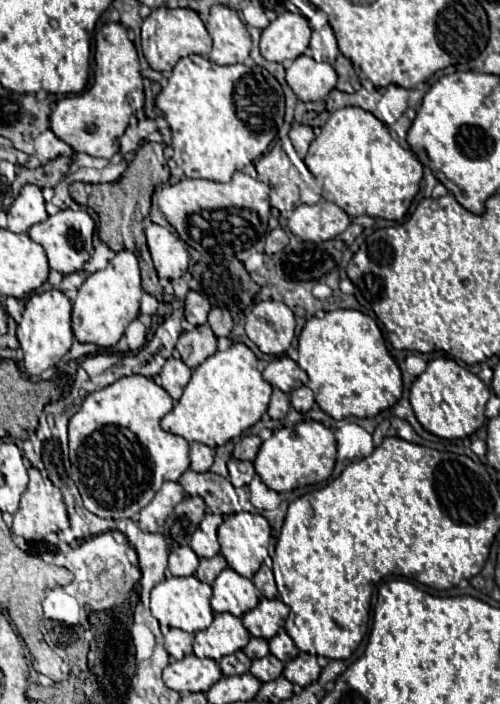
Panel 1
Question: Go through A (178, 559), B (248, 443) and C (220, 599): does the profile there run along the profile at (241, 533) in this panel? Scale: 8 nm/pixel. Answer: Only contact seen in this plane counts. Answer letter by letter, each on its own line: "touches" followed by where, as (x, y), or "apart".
A: apart
B: apart
C: touches (239, 573)

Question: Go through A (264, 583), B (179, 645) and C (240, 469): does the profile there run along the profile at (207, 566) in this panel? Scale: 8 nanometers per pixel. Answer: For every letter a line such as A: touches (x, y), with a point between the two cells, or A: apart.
A: apart
B: apart
C: apart

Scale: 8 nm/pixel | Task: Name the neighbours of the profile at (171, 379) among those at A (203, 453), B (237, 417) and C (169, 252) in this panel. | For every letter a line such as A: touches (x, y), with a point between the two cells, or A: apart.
A: apart
B: touches (185, 386)
C: apart

